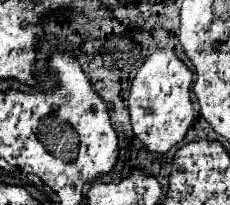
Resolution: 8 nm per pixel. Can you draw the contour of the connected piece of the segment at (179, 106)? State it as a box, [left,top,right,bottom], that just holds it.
[128,49,194,153]

